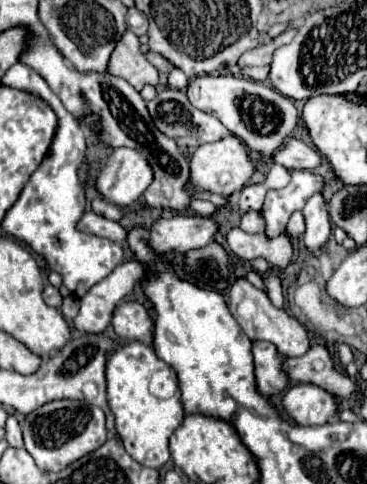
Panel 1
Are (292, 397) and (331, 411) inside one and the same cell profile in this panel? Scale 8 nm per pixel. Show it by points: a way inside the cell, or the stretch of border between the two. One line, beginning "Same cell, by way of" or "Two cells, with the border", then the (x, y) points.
Same cell, by way of (328, 398)

